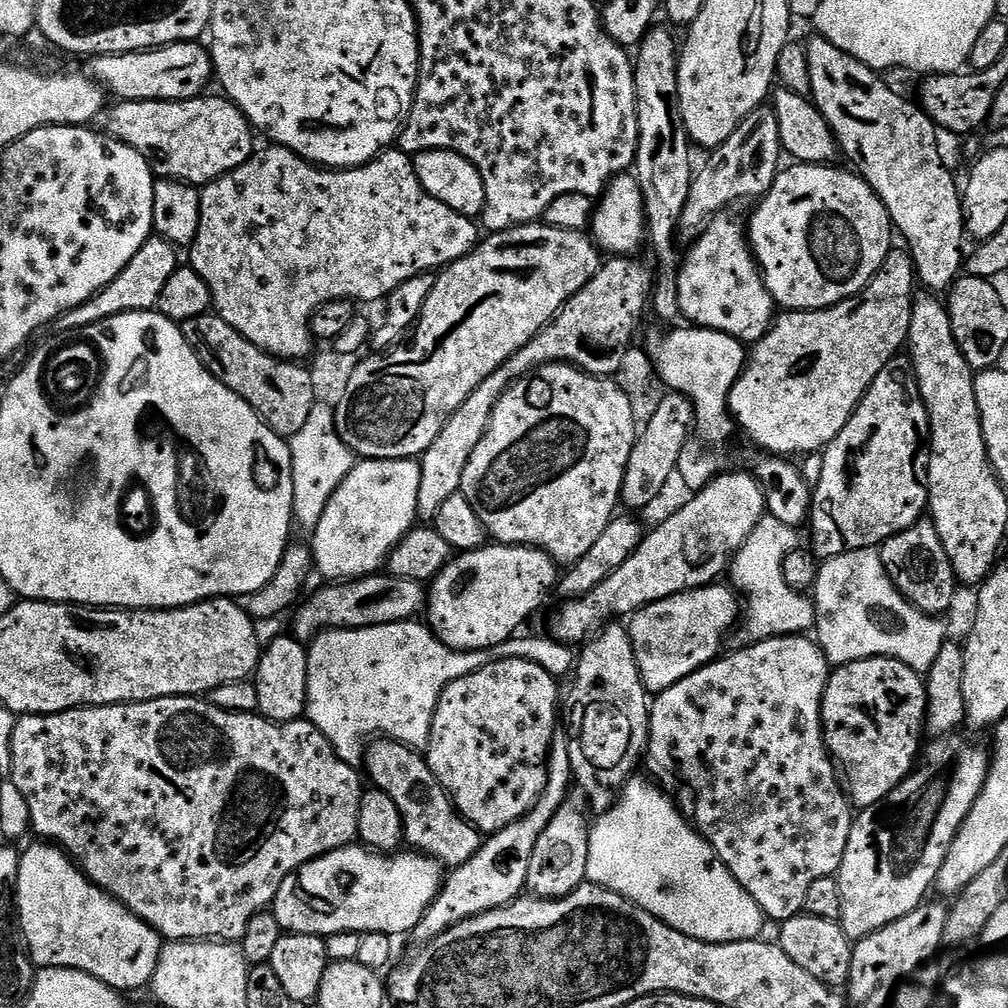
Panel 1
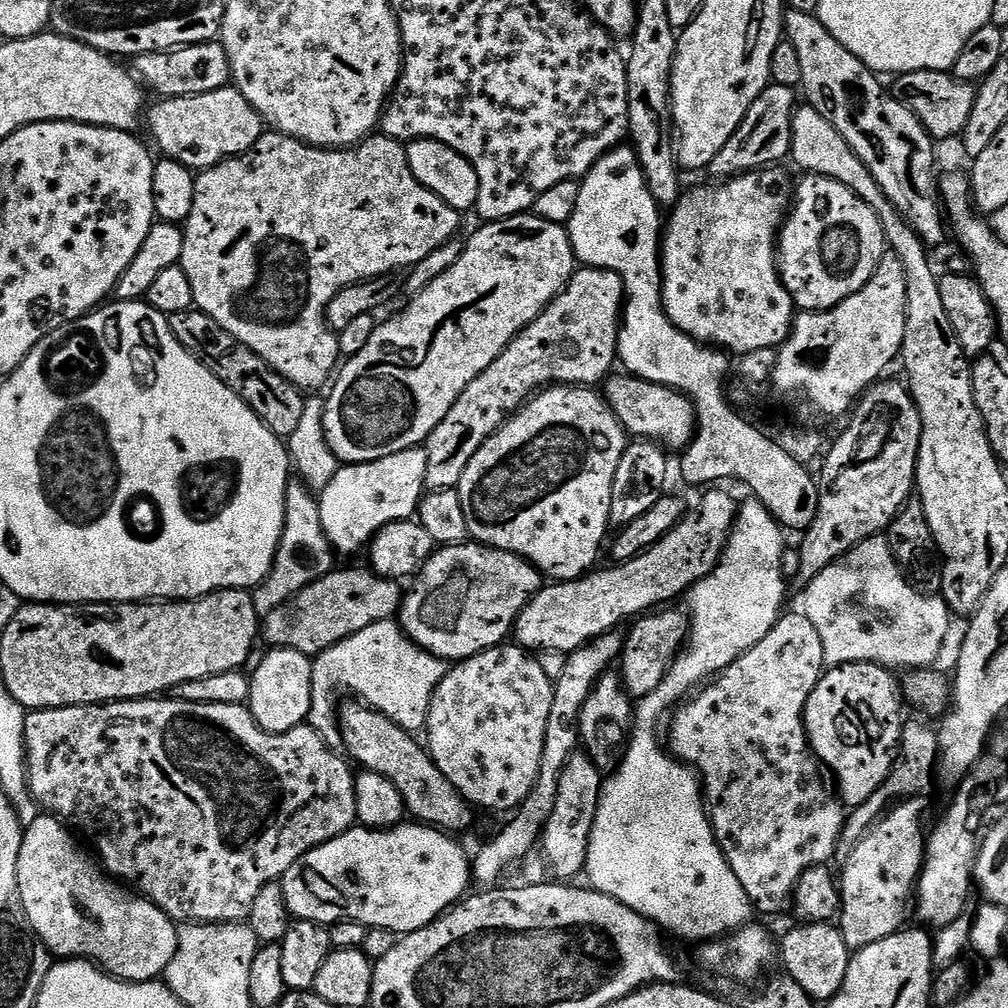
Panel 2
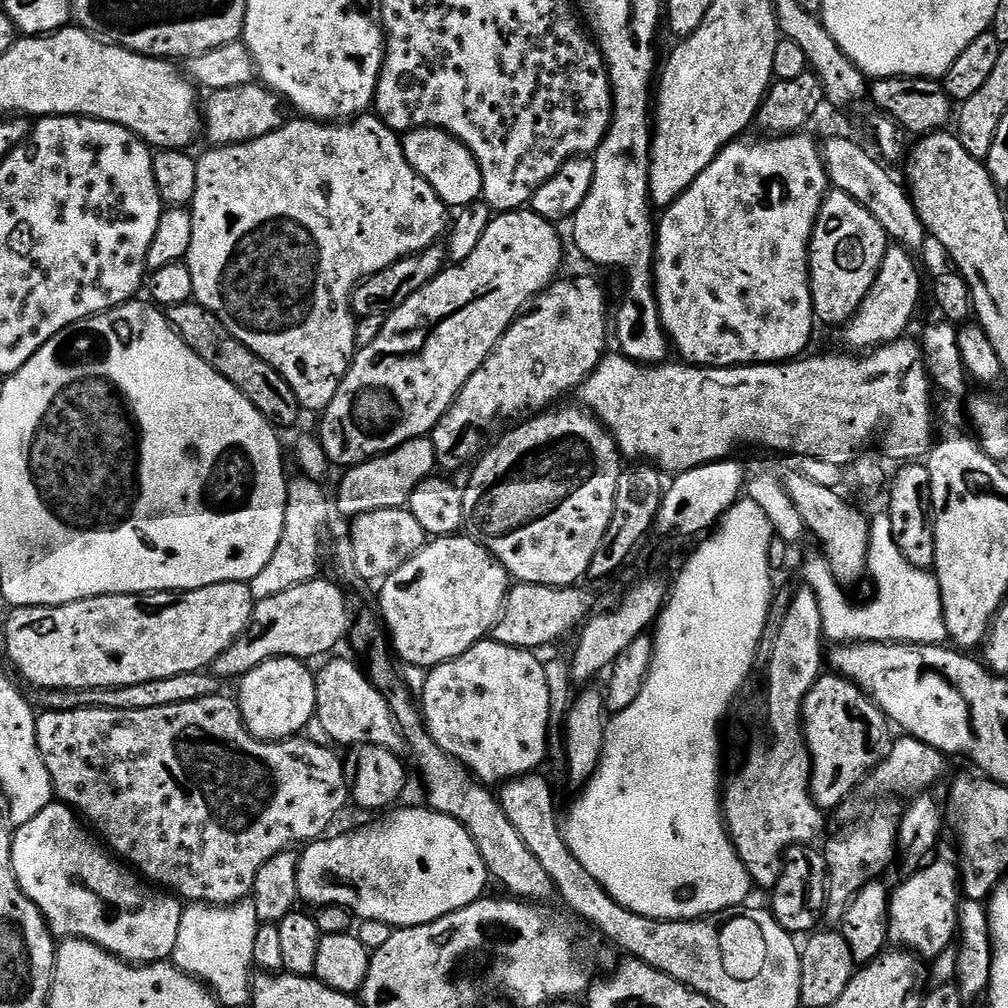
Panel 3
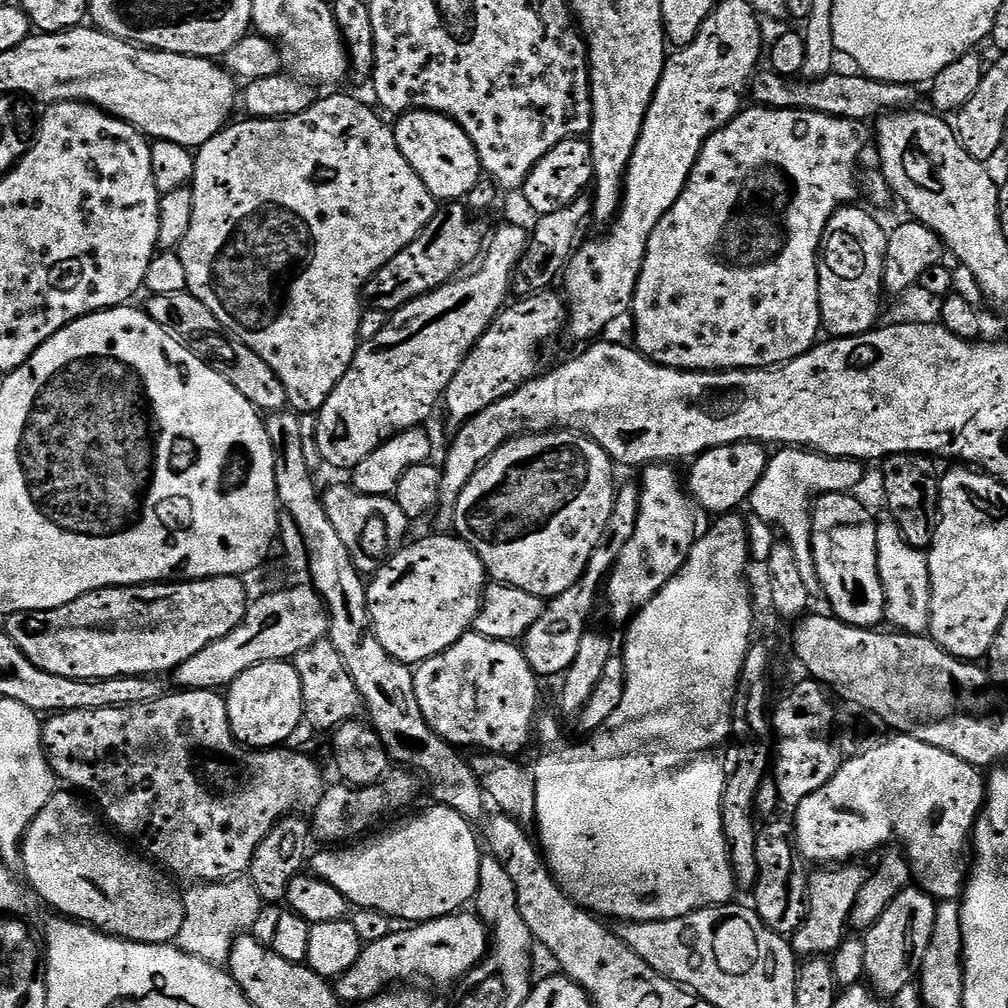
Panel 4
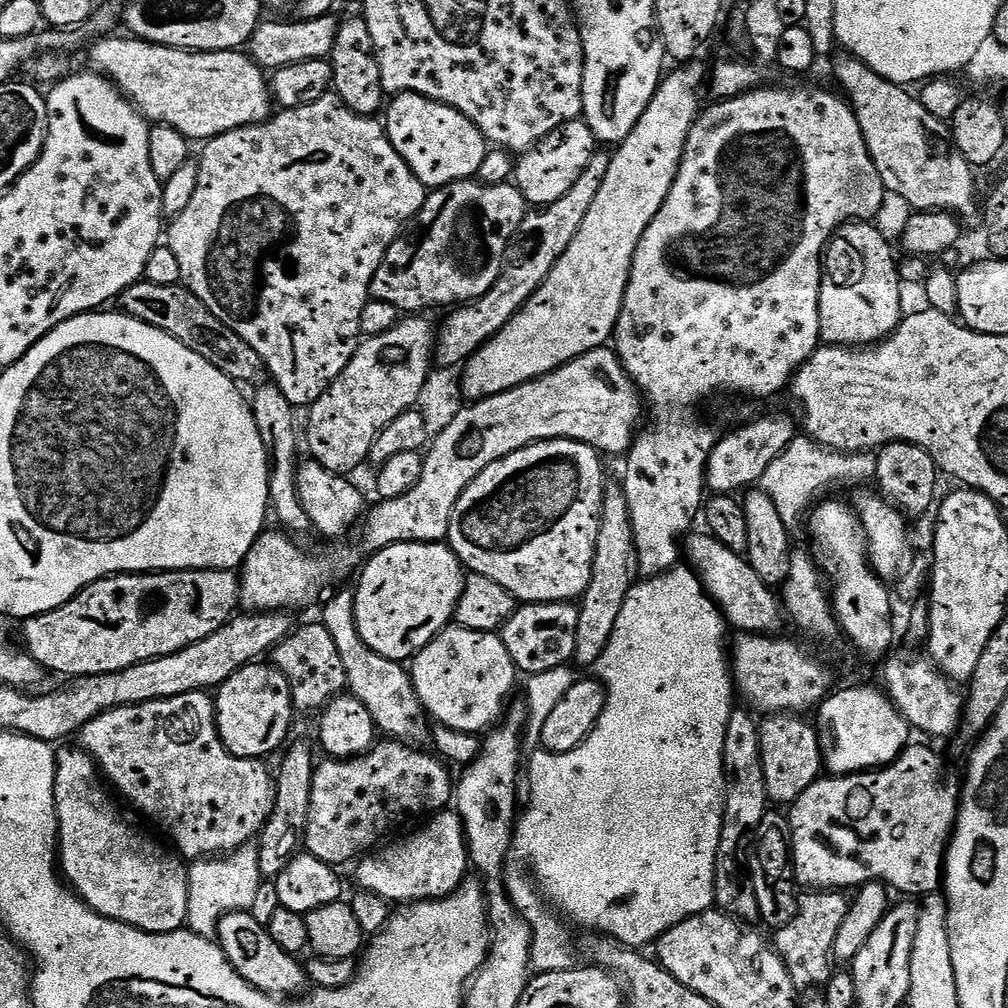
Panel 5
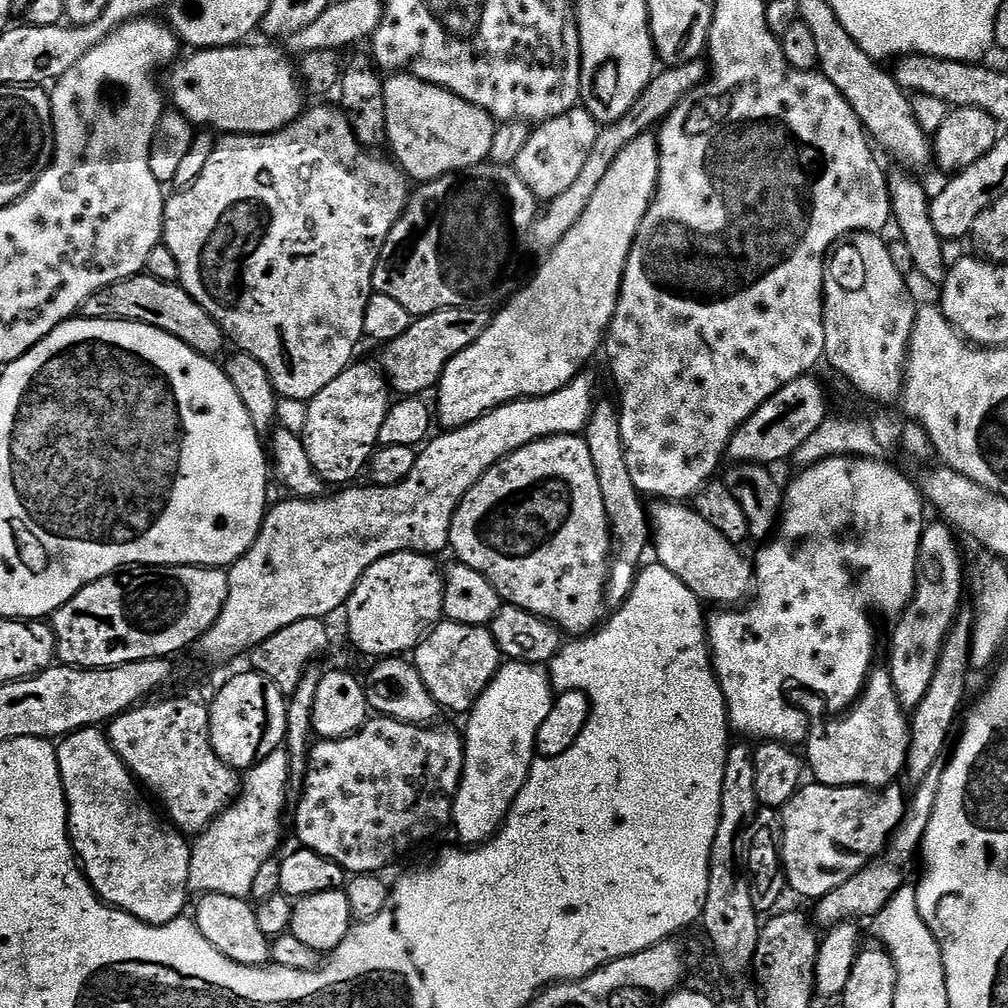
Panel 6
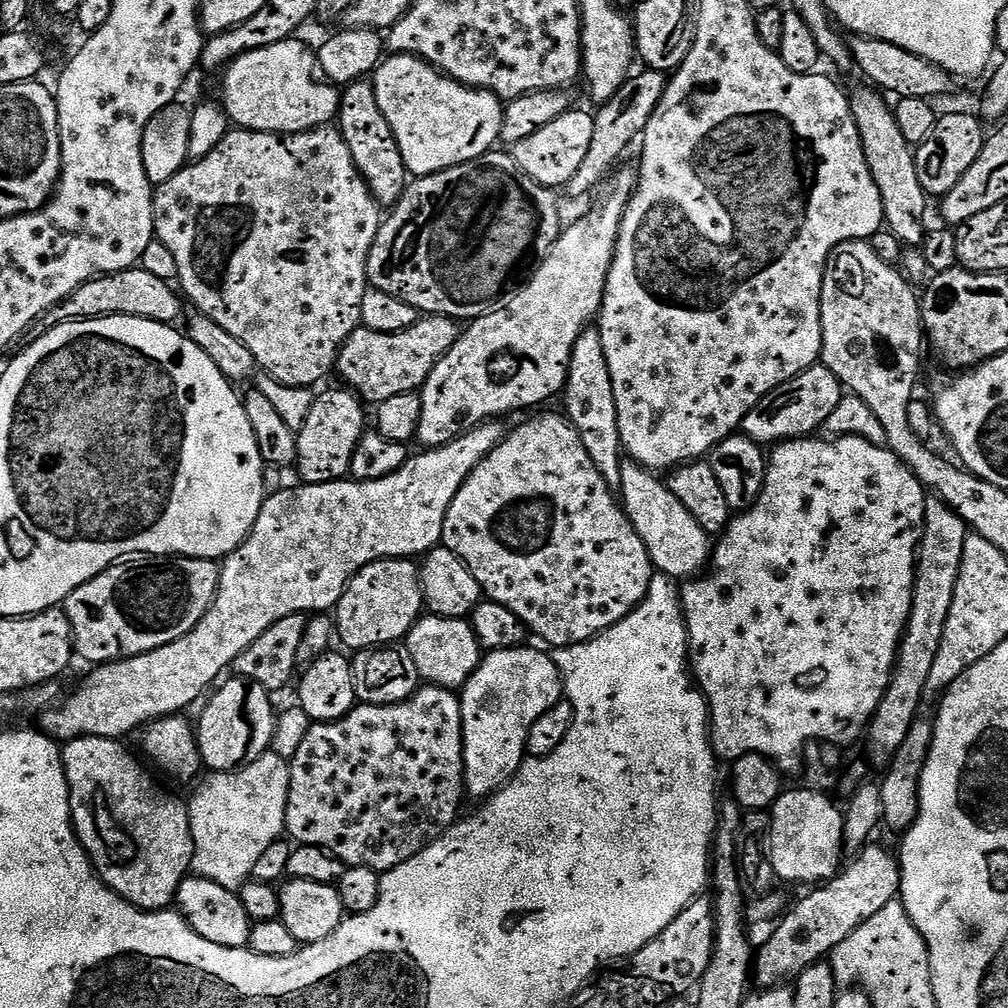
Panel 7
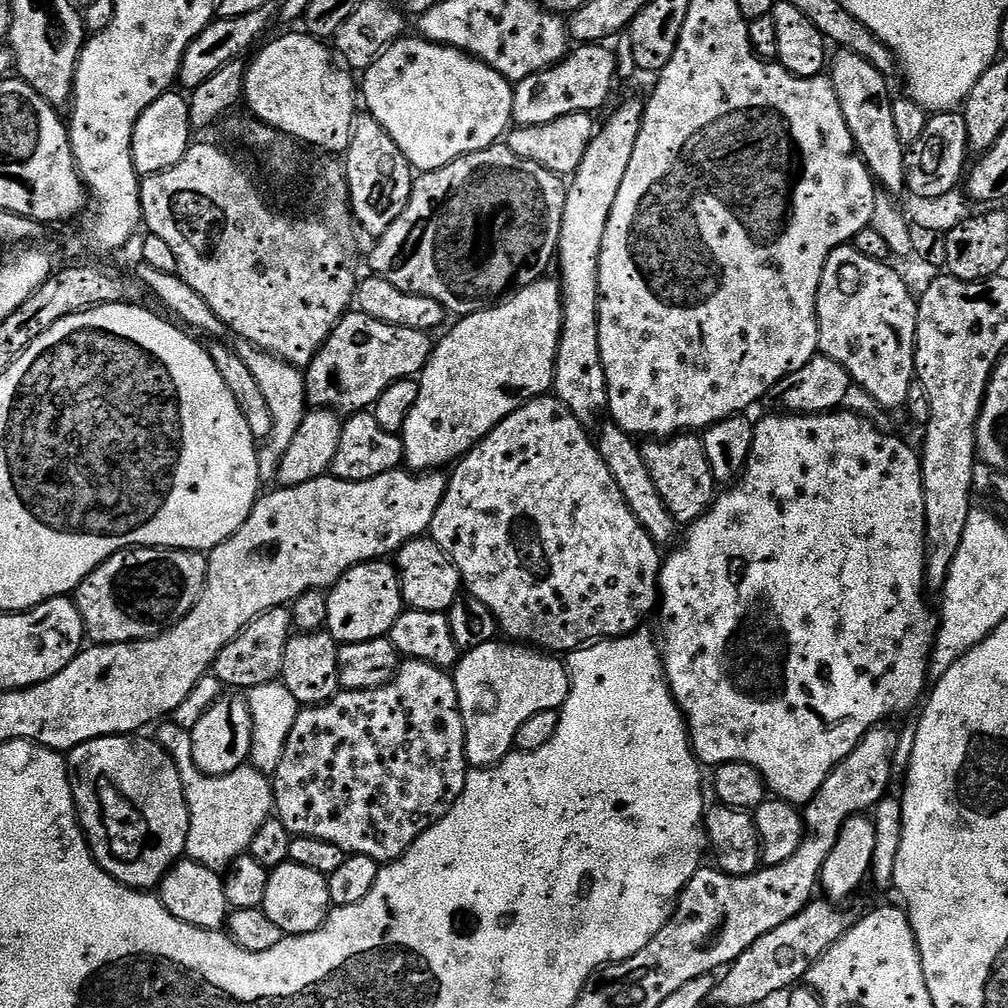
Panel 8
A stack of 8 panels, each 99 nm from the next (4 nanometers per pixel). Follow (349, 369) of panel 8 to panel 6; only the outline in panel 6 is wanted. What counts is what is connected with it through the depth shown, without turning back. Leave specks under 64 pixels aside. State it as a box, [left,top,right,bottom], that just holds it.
[382,308,488,398]

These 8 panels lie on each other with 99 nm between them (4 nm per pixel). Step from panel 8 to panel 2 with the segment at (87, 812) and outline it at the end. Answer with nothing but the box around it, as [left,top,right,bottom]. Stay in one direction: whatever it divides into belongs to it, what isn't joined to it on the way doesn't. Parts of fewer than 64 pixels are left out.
[18,814,180,984]

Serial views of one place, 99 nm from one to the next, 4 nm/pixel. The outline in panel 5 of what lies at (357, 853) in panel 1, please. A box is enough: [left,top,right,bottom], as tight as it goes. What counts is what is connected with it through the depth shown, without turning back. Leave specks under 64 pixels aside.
[355,810,470,906]

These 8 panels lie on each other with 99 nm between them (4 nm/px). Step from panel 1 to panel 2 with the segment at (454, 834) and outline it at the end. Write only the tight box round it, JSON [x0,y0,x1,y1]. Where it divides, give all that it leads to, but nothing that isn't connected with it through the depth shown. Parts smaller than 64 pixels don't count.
[339,698,472,834]

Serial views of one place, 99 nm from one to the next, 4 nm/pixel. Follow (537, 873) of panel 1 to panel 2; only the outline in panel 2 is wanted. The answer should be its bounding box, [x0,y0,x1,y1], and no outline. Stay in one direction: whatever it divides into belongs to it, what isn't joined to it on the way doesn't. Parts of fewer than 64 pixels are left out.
[542,751,602,881]

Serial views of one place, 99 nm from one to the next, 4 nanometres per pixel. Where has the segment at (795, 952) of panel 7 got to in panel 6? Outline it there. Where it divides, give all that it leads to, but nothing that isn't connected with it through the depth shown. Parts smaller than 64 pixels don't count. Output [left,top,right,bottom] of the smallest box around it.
[814,759,944,930]

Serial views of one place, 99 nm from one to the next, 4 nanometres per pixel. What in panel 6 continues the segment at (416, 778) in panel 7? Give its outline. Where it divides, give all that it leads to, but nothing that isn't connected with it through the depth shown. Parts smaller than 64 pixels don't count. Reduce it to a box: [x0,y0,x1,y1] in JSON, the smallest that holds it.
[296,715,464,874]

